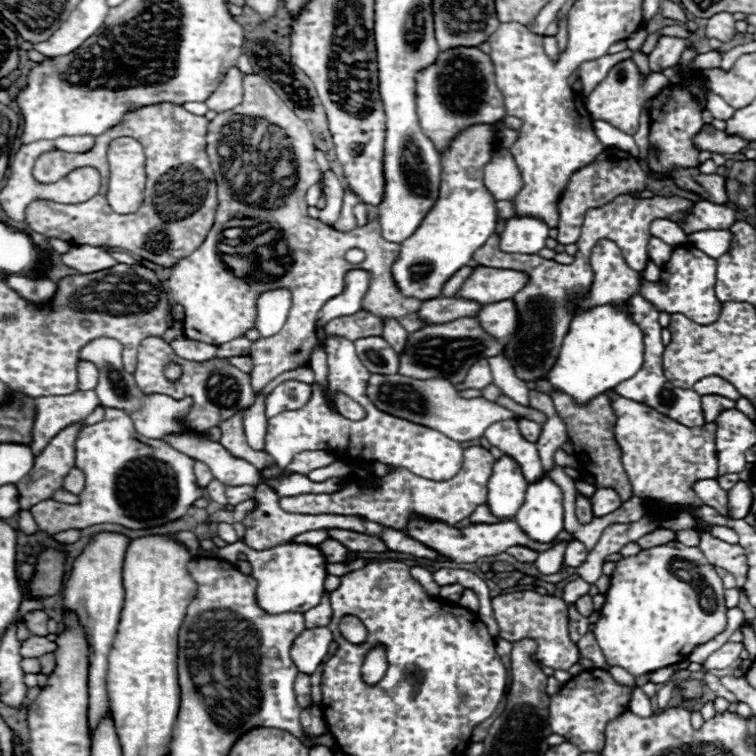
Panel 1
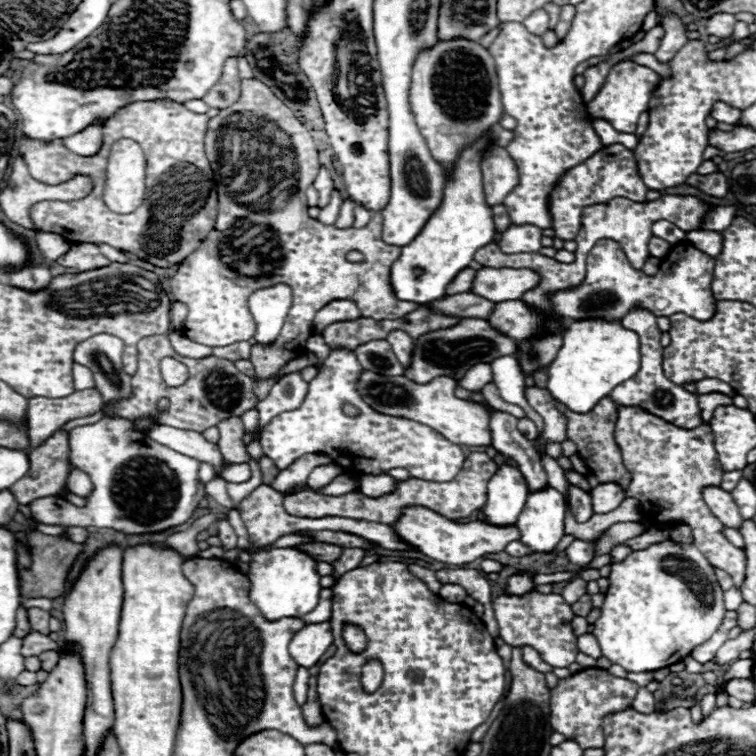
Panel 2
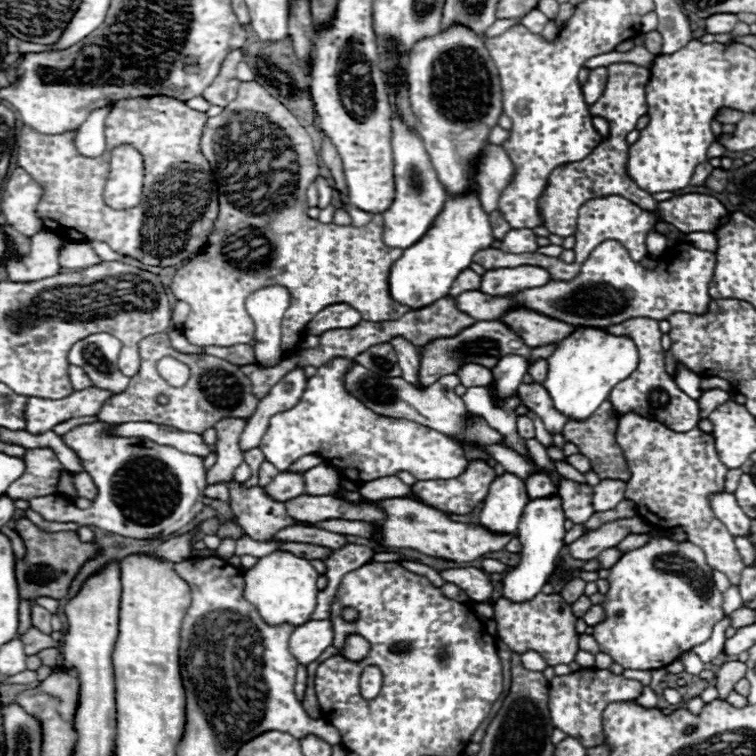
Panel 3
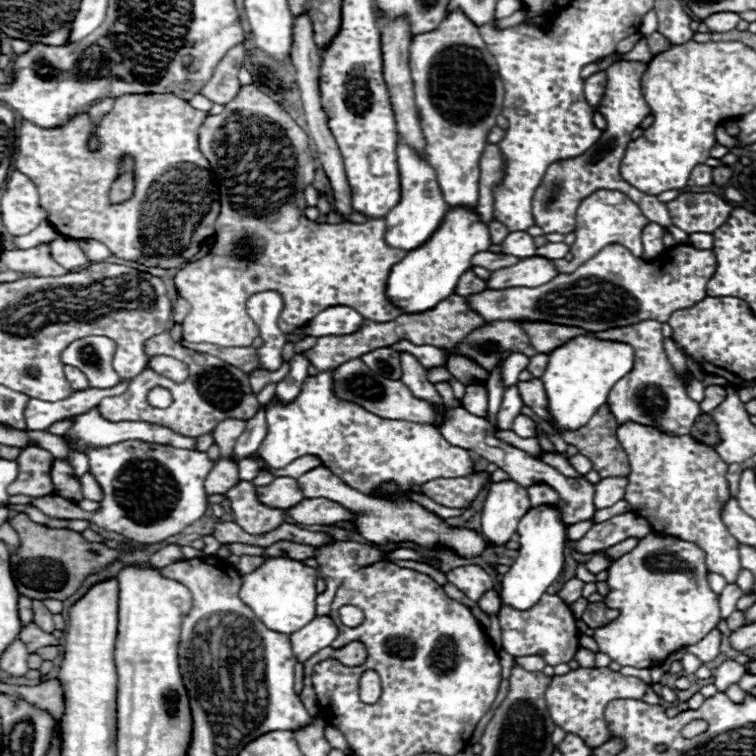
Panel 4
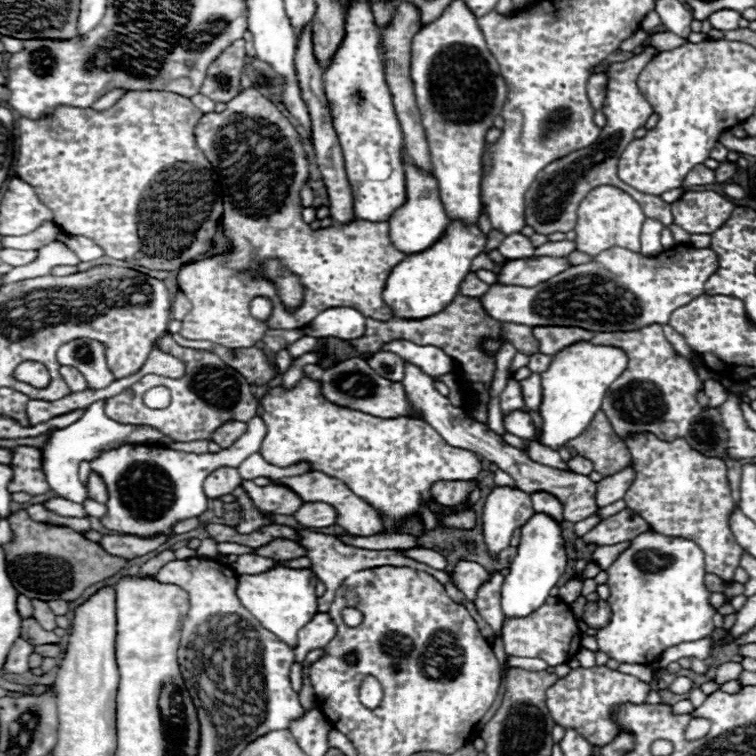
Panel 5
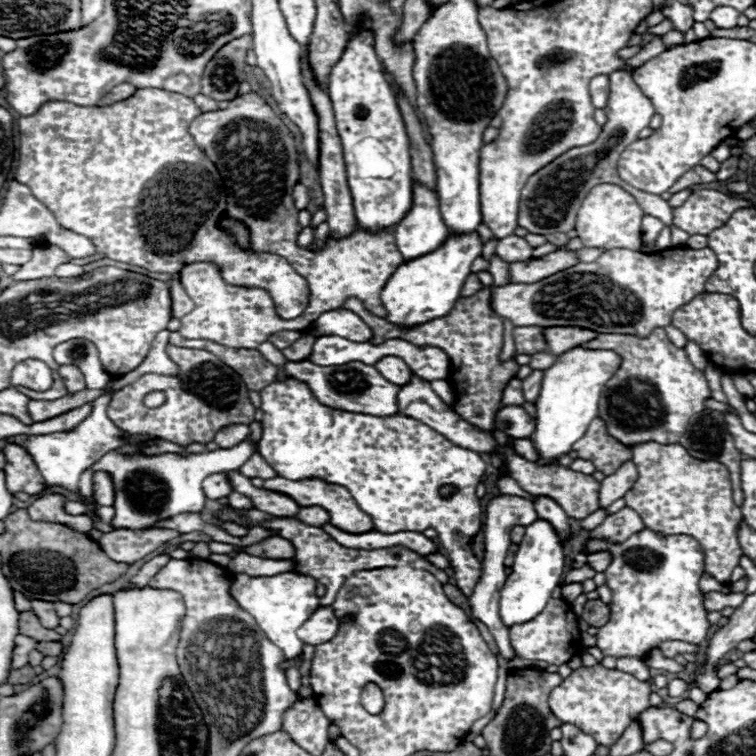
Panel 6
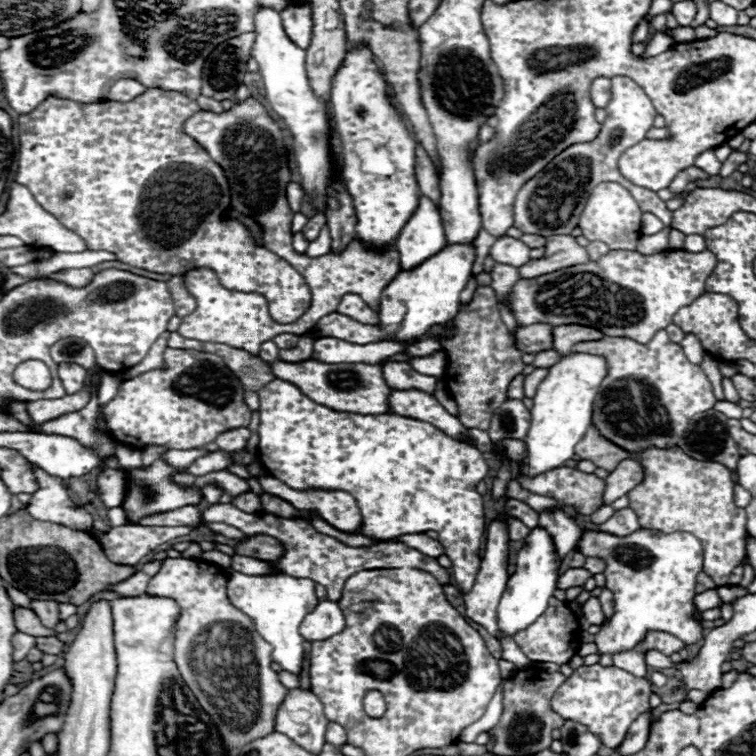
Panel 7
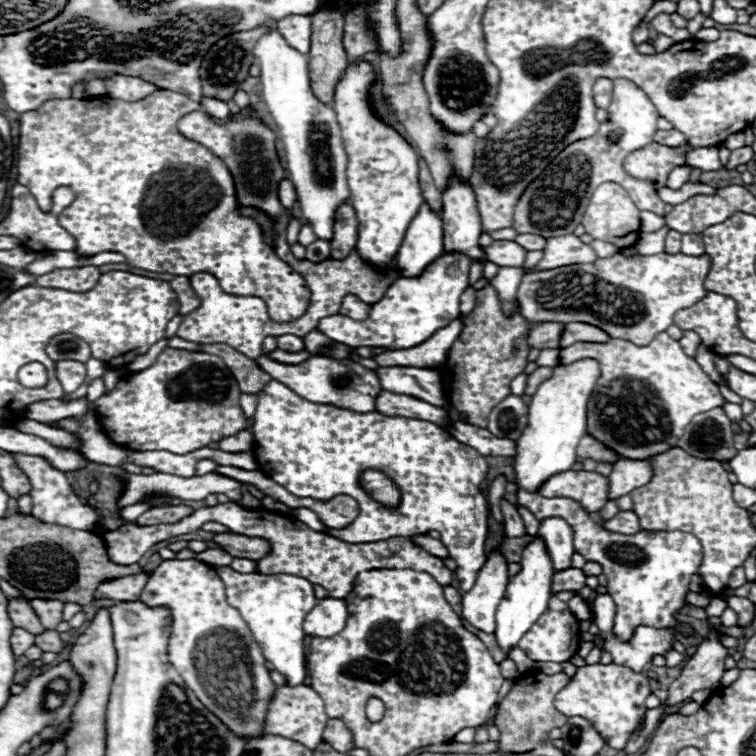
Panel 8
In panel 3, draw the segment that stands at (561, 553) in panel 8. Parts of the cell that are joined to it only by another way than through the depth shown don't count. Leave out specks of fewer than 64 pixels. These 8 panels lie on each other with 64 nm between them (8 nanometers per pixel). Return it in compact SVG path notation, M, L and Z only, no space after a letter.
M542 472L540 474L532 474L532 478L528 478L526 490L528 490L530 498L550 498L550 496L556 494L556 486Z

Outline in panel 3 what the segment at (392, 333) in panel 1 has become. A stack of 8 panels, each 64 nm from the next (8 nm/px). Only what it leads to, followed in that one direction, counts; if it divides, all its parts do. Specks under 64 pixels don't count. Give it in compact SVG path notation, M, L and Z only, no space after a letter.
M394 338L390 342L398 354L398 364L402 368L402 378L410 384L414 384L416 388L424 388L420 382L418 382L418 370L420 370L420 356L416 352L416 346L408 344L408 340L404 338Z

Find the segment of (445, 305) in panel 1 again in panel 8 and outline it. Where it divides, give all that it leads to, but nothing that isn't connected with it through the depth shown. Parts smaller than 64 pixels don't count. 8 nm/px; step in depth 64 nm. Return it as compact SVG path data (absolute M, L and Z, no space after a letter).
M616 254L612 258L600 258L592 264L572 264L554 270L528 272L522 276L518 286L518 302L522 314L534 322L586 322L602 328L610 338L628 340L638 346L646 346L656 334L666 332L674 324L674 314L682 308L694 306L706 296L704 278L708 274L708 256L686 256L686 254L654 254L654 256L634 256L624 258Z

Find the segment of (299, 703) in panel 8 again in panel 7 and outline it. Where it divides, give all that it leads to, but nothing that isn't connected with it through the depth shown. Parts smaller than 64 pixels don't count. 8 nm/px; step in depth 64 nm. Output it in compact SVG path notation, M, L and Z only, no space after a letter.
M292 688L282 702L276 710L274 732L286 734L304 750L318 754L326 744L324 734L328 726L320 698L310 690Z

